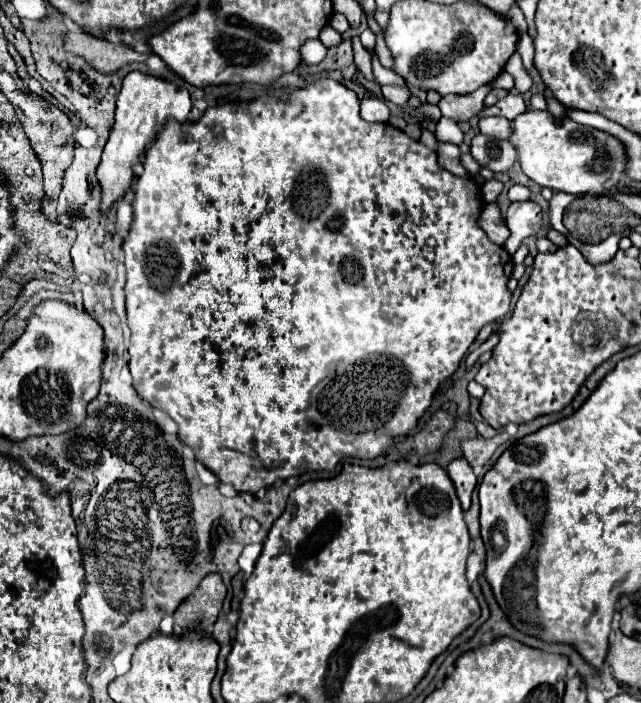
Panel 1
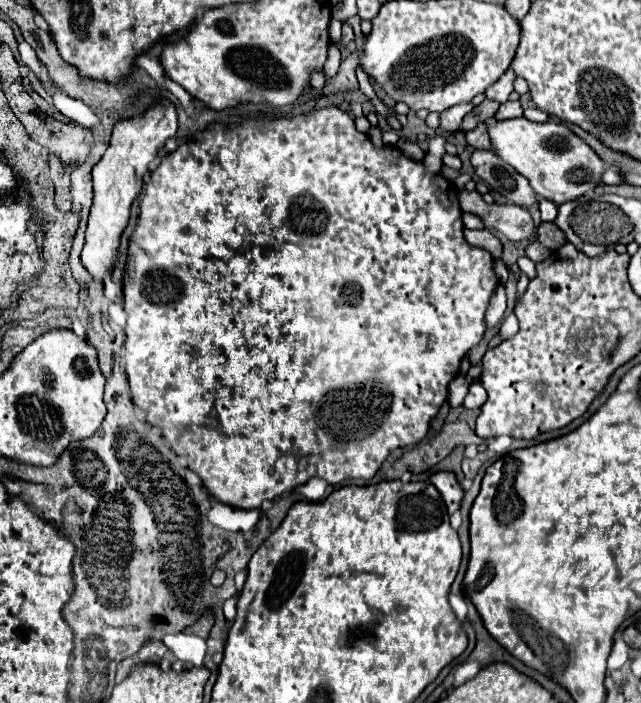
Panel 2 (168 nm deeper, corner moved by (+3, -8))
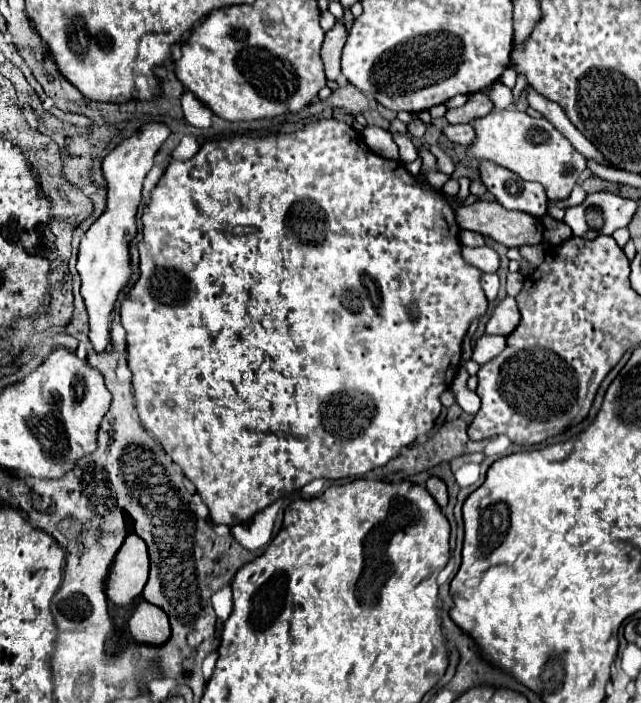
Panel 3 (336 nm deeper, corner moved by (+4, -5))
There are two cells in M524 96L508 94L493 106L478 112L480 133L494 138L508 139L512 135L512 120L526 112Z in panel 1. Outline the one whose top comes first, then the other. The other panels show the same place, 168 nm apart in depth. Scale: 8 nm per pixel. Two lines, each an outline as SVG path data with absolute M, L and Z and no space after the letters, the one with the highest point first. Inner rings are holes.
M508 94L502 100L499 100L493 106L484 107L478 112L478 117L503 116L508 120L513 120L523 112L526 112L526 105L524 104L524 96Z
M503 116L480 117L480 133L494 138L508 139L512 135L512 121Z

